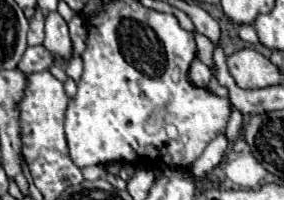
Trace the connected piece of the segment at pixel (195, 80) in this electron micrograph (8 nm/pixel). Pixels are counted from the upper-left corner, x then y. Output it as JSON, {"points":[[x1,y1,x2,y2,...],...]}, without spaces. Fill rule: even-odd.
{"points":[[195,59,191,63,191,69,189,69,189,79,197,87,207,87,209,79,211,79,211,71,209,71,209,67,205,63,201,63,199,59]]}

